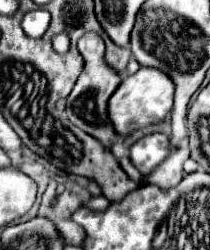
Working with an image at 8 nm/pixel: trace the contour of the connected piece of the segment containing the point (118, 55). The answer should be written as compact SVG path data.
M102 29L96 31L96 33L100 33L102 39L106 41L106 61L108 61L112 67L116 67L116 71L122 75L122 73L126 71L126 65L128 65L130 57L132 57L130 49L122 49L122 47L118 47L116 43L112 43L112 39L108 39L108 35L106 35Z

